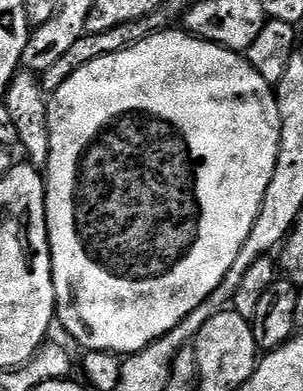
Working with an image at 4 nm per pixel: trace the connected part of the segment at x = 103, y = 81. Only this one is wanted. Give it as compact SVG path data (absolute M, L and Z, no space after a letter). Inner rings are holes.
M175 30L158 31L131 47L81 65L50 96L47 105L47 239L51 242L55 313L58 326L63 326L80 343L80 348L89 351L113 351L120 357L129 356L172 331L186 315L197 309L197 305L204 303L215 292L217 285L221 285L225 273L229 273L229 265L237 261L237 253L241 253L241 245L245 245L249 229L253 229L253 221L257 221L265 189L269 189L269 181L277 165L281 121L272 84L267 83L261 73L254 71L240 52L197 39L187 34L186 30Z

